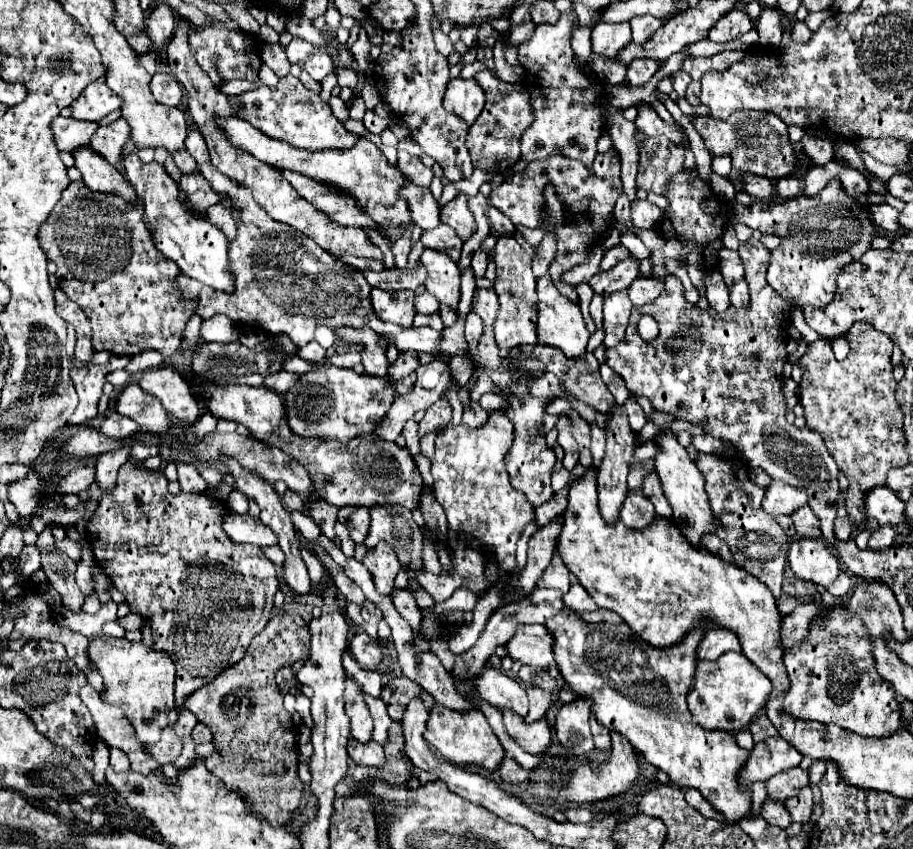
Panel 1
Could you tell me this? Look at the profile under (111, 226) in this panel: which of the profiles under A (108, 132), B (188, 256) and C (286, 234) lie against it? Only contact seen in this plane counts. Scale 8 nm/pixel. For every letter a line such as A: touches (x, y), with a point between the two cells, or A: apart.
A: apart
B: touches (153, 238)
C: touches (186, 297)

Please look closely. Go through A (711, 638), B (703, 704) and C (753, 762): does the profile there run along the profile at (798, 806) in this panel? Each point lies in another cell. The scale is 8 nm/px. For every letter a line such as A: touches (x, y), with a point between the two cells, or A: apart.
A: apart
B: apart
C: apart

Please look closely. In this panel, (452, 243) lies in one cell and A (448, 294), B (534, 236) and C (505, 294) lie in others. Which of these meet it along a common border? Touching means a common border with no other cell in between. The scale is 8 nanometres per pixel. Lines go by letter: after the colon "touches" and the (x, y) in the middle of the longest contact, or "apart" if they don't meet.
A: touches (442, 252)
B: apart
C: apart

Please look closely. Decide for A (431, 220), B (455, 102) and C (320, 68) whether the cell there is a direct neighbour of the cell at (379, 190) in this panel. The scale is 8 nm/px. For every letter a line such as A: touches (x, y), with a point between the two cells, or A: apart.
A: touches (405, 201)
B: apart
C: apart

